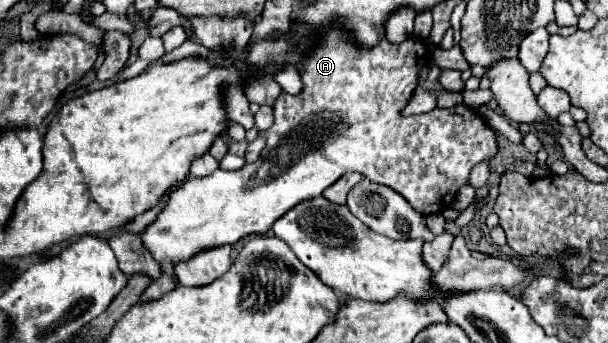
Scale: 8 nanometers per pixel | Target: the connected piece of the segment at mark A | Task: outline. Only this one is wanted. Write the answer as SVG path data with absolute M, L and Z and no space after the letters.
M330 22L330 24L322 26L322 30L318 32L318 36L310 42L306 54L304 54L302 60L298 62L298 72L300 72L300 78L302 78L302 84L304 84L304 86L302 86L302 92L296 94L296 96L292 96L292 94L288 94L288 92L282 92L282 94L278 96L276 104L274 104L274 124L272 124L268 130L260 130L260 132L258 132L258 136L260 136L262 140L266 140L266 146L264 146L264 150L262 150L262 156L260 156L254 164L244 164L244 166L242 166L240 170L236 170L236 172L222 172L222 170L216 170L214 174L204 176L204 178L194 178L194 176L190 176L178 190L174 190L174 192L170 194L170 200L168 200L166 208L164 208L164 210L158 214L158 218L142 232L142 242L144 242L144 246L152 252L152 256L154 256L156 262L174 262L174 264L178 264L180 260L188 260L190 256L194 256L194 254L200 252L200 250L214 248L214 246L222 246L222 244L234 244L234 242L238 242L238 240L240 240L242 236L246 236L246 234L266 234L266 232L272 228L272 224L274 224L280 216L284 216L290 208L294 208L296 204L300 204L300 202L304 202L304 200L310 200L310 198L320 196L320 194L322 194L328 186L332 186L344 172L358 172L358 174L366 176L366 178L372 180L372 182L378 182L378 184L384 184L384 186L394 188L394 190L400 192L416 210L424 212L426 216L428 216L428 214L438 214L438 212L442 212L444 208L450 206L450 202L454 200L456 192L458 192L462 186L468 184L470 170L472 170L478 162L482 162L482 160L494 156L494 154L498 152L498 144L496 144L496 134L494 134L494 130L484 122L484 118L482 118L474 108L470 108L470 106L466 106L466 104L452 106L452 108L434 108L432 112L416 114L416 116L404 116L404 114L402 114L402 110L406 108L406 104L410 102L410 98L412 98L412 94L414 94L414 90L416 90L416 86L418 86L420 70L422 70L424 64L428 64L428 62L430 62L428 44L422 42L418 36L410 36L410 38L406 38L406 40L400 42L400 44L390 44L390 42L386 40L386 36L384 36L376 46L364 48L364 46L360 46L360 44L352 38L352 34L350 34L346 28L342 28L340 24Z

